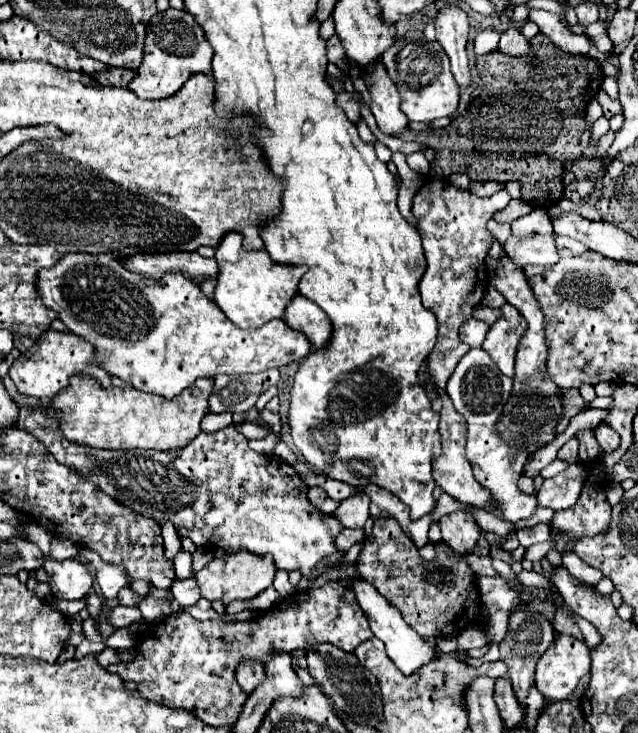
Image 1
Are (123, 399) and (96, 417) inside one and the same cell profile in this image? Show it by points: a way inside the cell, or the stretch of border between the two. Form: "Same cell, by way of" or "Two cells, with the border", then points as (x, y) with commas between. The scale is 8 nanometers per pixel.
Same cell, by way of (115, 417)

